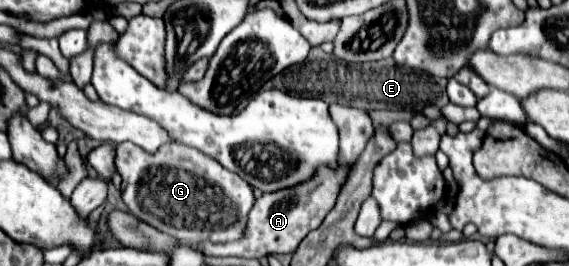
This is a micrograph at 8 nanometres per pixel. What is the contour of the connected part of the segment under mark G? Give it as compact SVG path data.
M130 142L118 144L116 148L116 168L122 176L122 200L128 206L130 214L148 226L188 244L198 244L204 240L210 242L230 242L242 238L244 222L248 218L250 208L254 206L252 186L244 182L238 174L222 168L216 160L206 158L200 150L184 146L184 144L168 144L156 150L154 154L140 150L140 146L132 146Z

